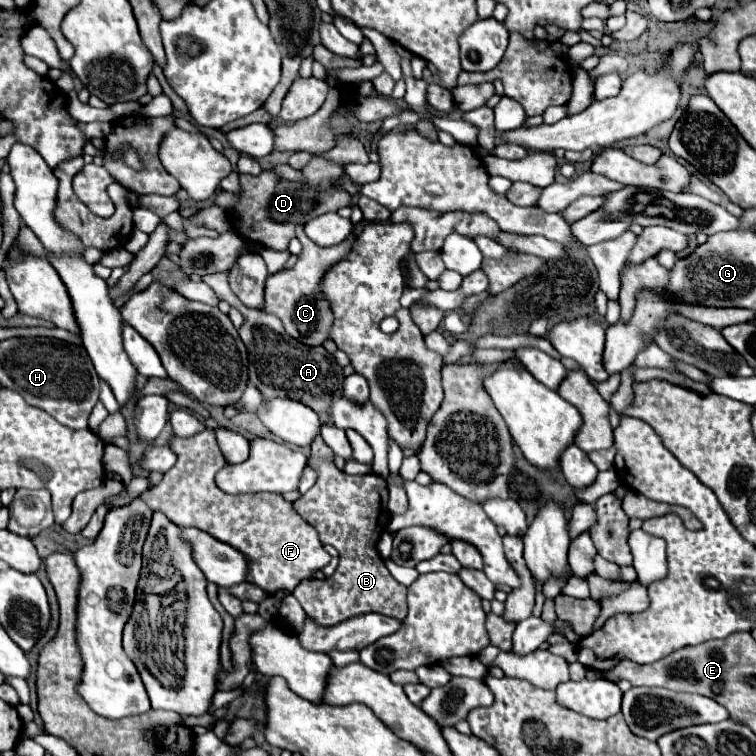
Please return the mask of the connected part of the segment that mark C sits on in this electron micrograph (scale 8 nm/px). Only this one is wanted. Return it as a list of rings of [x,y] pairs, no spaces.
[[[298,227],[296,237],[302,241],[304,249],[298,255],[298,263],[292,269],[282,269],[282,271],[278,271],[274,275],[268,275],[266,289],[264,289],[264,313],[276,315],[282,321],[286,333],[290,337],[298,339],[300,343],[322,345],[328,339],[328,331],[330,331],[330,327],[334,323],[334,315],[332,315],[330,303],[324,299],[320,283],[322,283],[324,273],[330,267],[334,267],[338,263],[338,259],[342,259],[352,249],[356,233],[352,231],[348,235],[350,239],[344,239],[342,245],[336,245],[336,247],[320,247],[320,245],[312,243],[304,235],[302,227]]]

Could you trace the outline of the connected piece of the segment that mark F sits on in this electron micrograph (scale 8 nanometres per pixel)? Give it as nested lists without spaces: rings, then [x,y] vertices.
[[[206,429],[194,437],[182,439],[182,437],[174,437],[170,441],[170,447],[174,449],[174,453],[178,455],[176,465],[172,467],[172,471],[164,473],[164,479],[152,487],[146,489],[140,499],[144,499],[144,503],[152,509],[152,511],[162,511],[168,515],[168,519],[172,519],[176,525],[180,527],[196,527],[202,529],[206,533],[210,533],[212,537],[240,549],[244,555],[248,555],[248,567],[250,567],[250,583],[256,583],[258,587],[262,587],[268,595],[276,593],[278,589],[286,589],[288,593],[292,593],[292,589],[306,577],[312,577],[312,571],[322,569],[324,565],[328,565],[330,555],[326,553],[326,549],[322,547],[318,533],[312,525],[308,525],[294,509],[292,503],[284,501],[282,495],[278,493],[248,493],[248,495],[230,495],[224,493],[216,487],[216,467],[224,467],[224,455],[220,453],[220,447],[216,443],[214,431]]]

